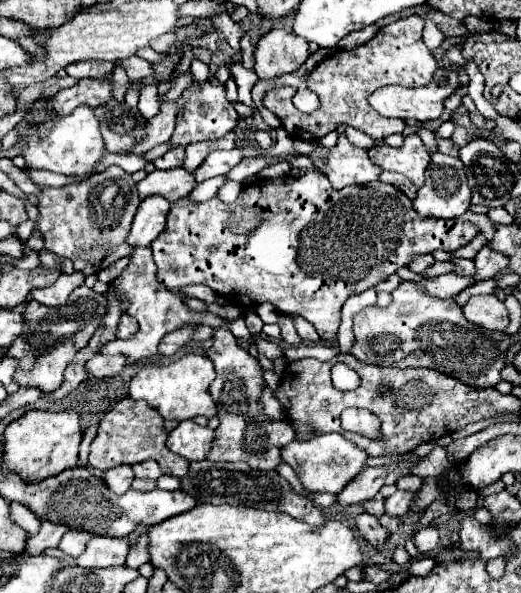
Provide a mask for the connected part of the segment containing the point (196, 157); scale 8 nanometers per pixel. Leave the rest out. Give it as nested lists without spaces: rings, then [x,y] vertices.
[[[232,132],[232,144],[230,140],[222,138],[222,140],[216,140],[216,142],[200,142],[200,144],[188,144],[186,148],[186,160],[184,160],[184,166],[190,170],[196,170],[204,158],[208,156],[208,152],[212,150],[228,150],[230,146],[234,146],[234,132]]]

